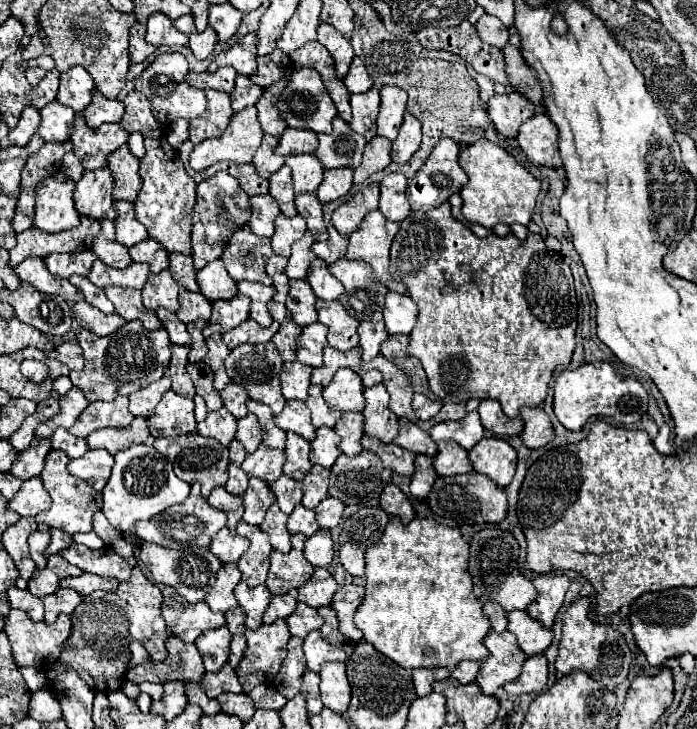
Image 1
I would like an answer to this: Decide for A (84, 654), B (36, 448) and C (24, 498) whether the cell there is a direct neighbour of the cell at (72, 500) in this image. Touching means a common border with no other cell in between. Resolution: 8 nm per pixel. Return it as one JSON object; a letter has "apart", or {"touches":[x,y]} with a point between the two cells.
{"A":{"touches":[92,519]},"B":{"touches":[44,462]},"C":{"touches":[49,496]}}

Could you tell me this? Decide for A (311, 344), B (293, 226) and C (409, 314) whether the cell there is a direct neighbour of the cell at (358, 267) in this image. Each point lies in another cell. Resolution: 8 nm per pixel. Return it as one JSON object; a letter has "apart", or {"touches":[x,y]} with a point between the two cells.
{"A":"apart","B":"apart","C":{"touches":[383,305]}}

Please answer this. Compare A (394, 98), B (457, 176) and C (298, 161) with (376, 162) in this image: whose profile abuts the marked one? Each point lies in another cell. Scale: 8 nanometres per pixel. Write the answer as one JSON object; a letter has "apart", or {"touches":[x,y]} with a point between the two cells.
{"A":{"touches":[385,137]},"B":"apart","C":"apart"}

